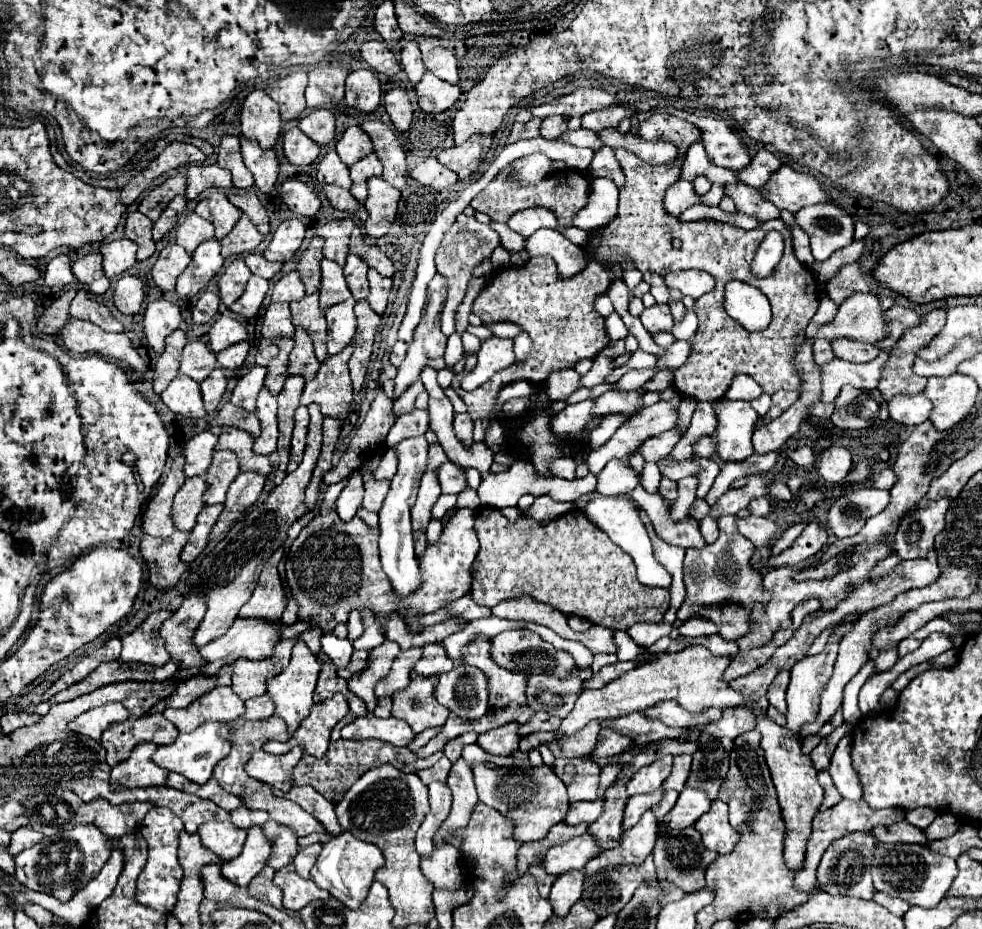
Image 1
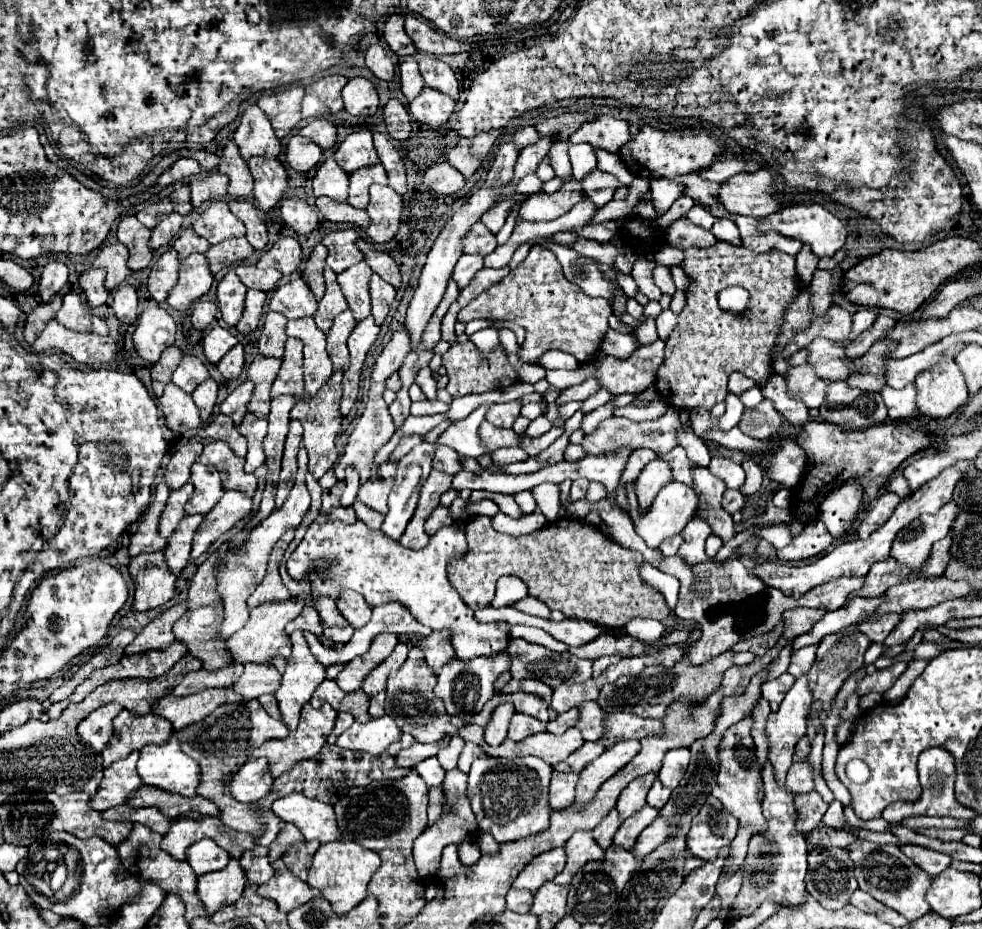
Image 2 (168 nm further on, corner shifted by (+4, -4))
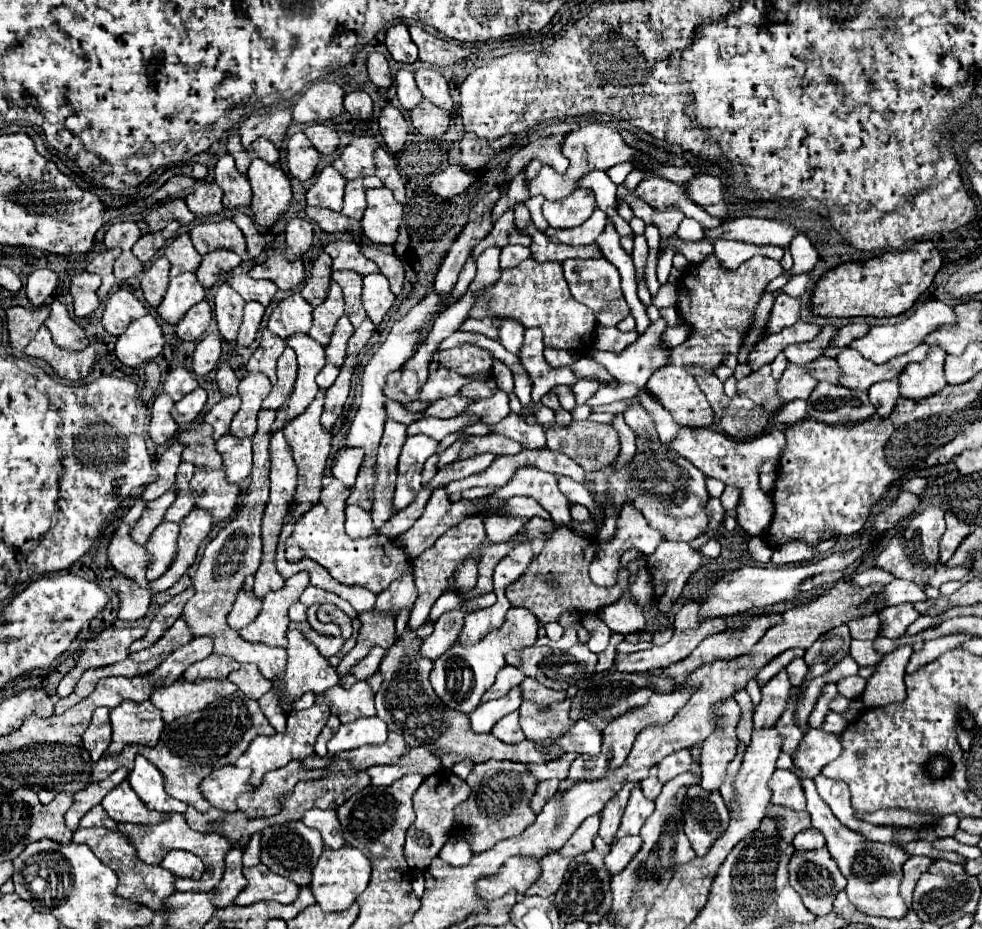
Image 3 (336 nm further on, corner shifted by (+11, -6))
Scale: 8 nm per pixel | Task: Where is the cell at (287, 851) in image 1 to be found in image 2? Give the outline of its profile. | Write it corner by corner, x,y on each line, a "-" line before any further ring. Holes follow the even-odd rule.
256,845
252,849
252,861
248,861
248,851
246,851
246,855
242,855
240,867
248,875
250,885
262,885
274,875
274,869
272,869
270,859
268,859
268,849
262,845

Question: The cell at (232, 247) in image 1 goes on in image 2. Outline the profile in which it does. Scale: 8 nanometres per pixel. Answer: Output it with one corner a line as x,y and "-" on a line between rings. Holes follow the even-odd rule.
244,237
226,239
226,241
218,243
218,245
212,245
212,247
206,251
208,265
210,265
210,273
216,275
220,269
230,267
230,263
248,259
252,253
254,253
254,249
252,249
252,245
250,245

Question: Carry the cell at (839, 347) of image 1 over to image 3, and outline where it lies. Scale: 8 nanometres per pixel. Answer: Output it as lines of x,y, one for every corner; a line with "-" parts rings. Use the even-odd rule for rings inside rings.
789,363
783,377
779,379
779,393
785,401
793,399
809,399
813,389
817,387
817,379
813,377
807,365

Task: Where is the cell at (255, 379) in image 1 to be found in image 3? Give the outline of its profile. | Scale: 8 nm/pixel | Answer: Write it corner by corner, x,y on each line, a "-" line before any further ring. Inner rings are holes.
229,395
225,399
221,399
207,415
205,415
205,421
213,425
215,433
213,437
219,439
223,437
227,431
229,431
229,425
231,425
231,419
235,417
235,413
239,411
241,407
241,397
239,395

